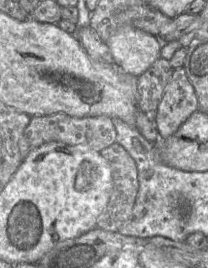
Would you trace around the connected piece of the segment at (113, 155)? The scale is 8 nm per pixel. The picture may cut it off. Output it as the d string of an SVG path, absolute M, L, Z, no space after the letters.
M117 141L100 153L111 167L113 190L96 227L118 232L130 218L135 205L139 189L138 169L135 160Z

